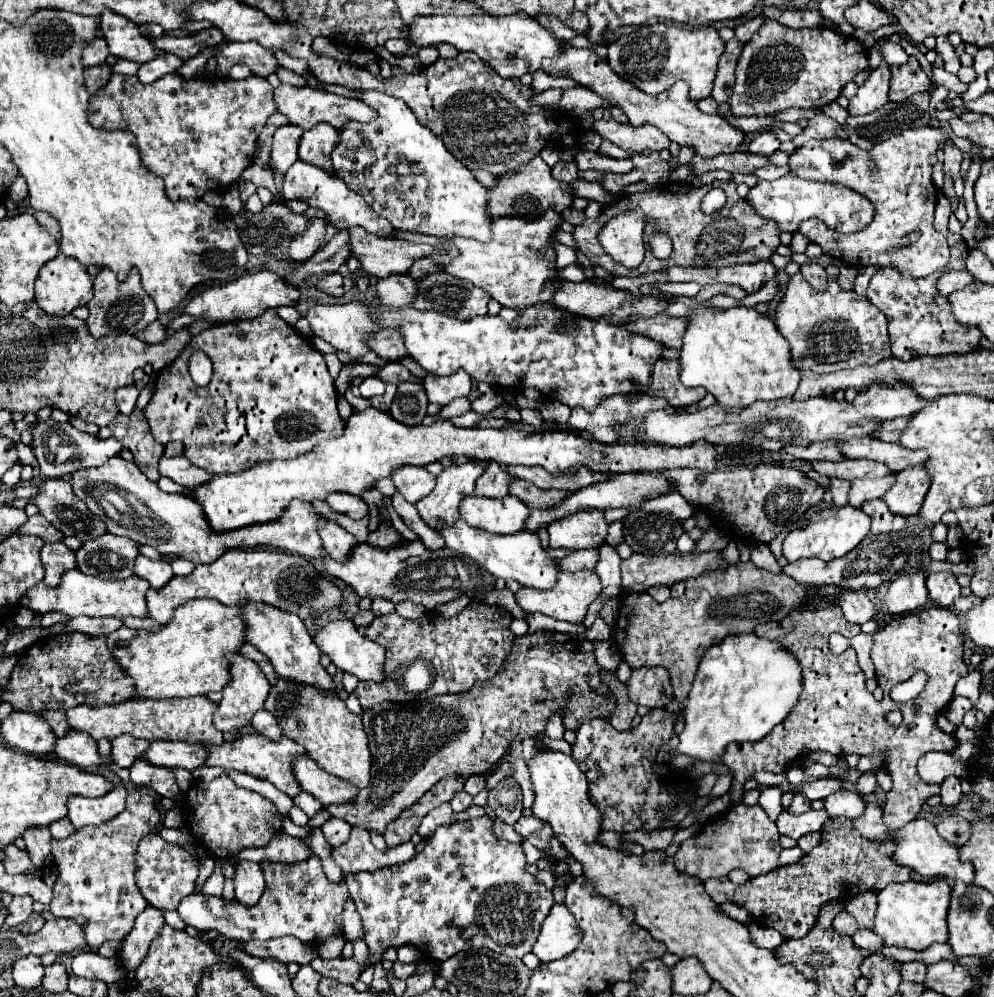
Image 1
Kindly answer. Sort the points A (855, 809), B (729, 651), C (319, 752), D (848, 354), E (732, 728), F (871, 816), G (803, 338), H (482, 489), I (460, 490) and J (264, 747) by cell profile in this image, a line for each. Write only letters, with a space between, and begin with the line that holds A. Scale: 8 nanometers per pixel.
A
B E
C
D G
F
H
I
J

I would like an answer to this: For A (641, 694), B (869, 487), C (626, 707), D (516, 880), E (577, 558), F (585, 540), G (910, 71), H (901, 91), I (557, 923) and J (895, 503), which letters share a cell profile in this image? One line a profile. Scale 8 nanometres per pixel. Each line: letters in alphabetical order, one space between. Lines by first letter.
A
B
C
D
E
F
G H
I
J

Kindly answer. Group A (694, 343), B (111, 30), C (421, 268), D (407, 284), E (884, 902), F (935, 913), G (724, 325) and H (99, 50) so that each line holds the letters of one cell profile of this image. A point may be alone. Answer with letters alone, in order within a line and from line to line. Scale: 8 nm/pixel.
A G
B
C
D
E F
H

